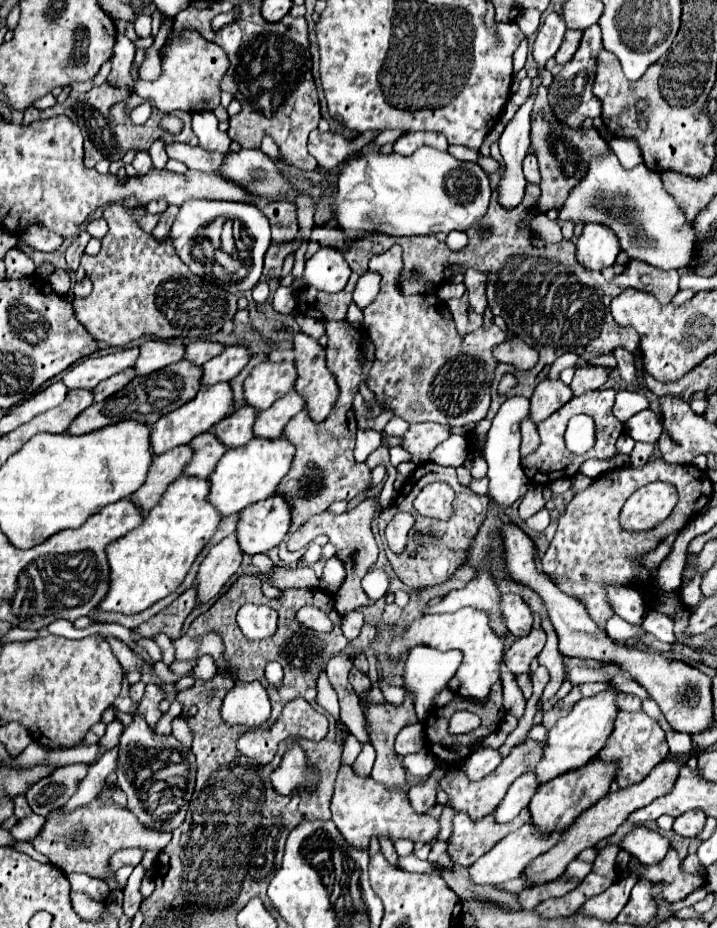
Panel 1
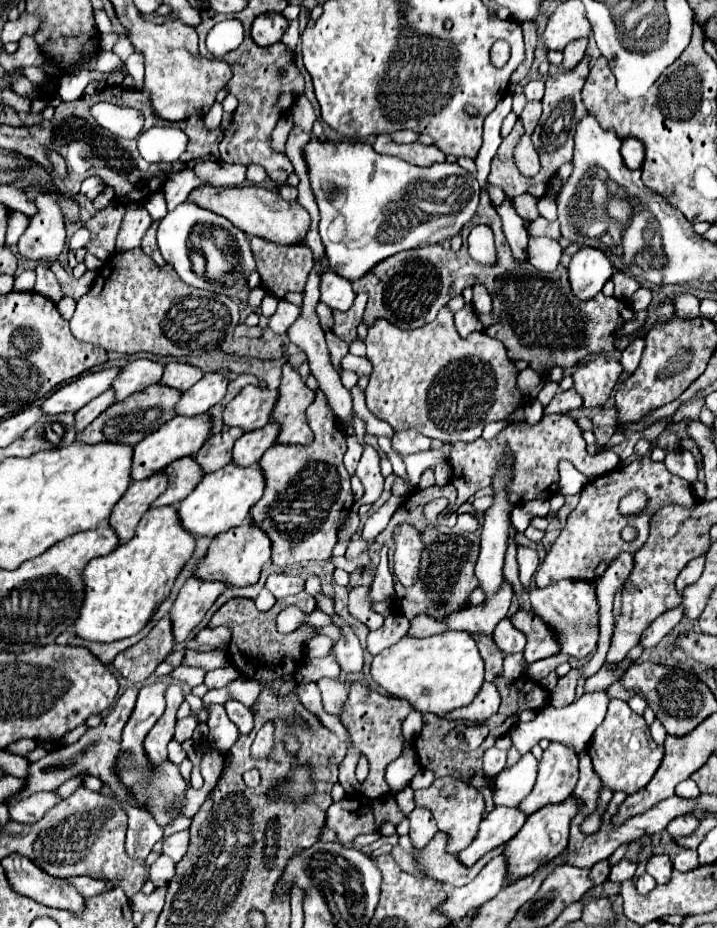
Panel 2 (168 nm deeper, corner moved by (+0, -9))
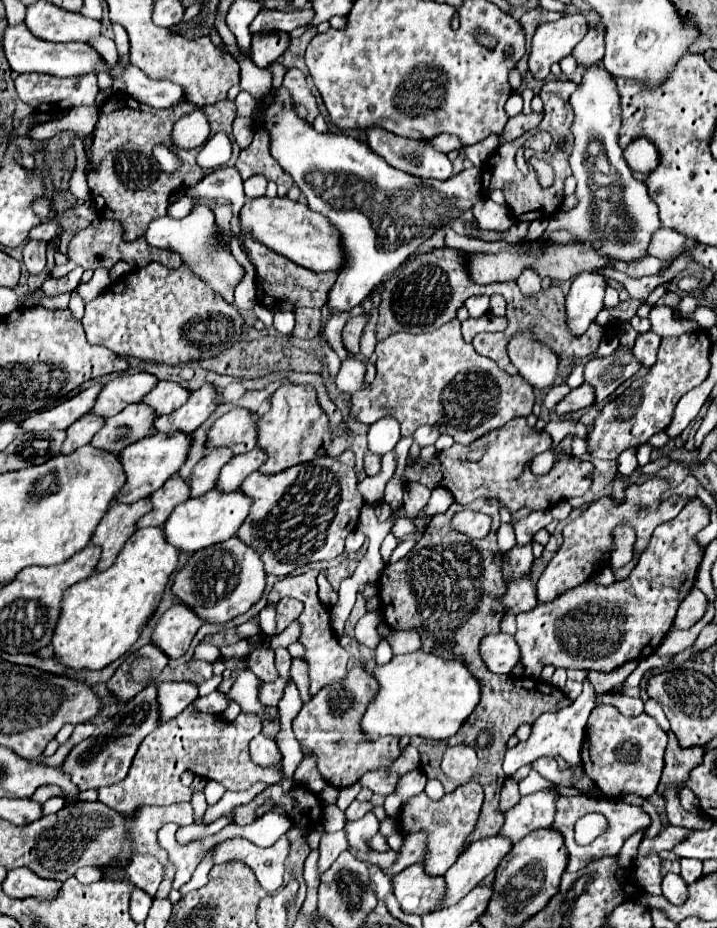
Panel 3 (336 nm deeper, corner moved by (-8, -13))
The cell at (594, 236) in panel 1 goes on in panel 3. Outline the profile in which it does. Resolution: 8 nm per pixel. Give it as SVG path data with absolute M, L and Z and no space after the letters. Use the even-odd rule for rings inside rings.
M580 273L566 295L566 325L572 335L584 335L604 307L606 279L600 273Z

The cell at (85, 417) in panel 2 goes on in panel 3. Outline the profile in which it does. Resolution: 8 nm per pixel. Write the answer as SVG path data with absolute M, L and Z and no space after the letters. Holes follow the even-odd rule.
M84 415L80 417L78 421L74 421L68 429L66 429L66 439L64 439L64 445L62 445L62 451L66 455L70 455L72 451L88 445L94 437L94 433L102 427L102 421L100 417L94 417L94 415Z

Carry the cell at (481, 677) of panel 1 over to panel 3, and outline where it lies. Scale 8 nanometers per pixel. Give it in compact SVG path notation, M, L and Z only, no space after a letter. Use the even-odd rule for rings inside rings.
M416 651L410 655L392 657L390 663L374 667L372 673L374 673L374 679L378 681L378 693L368 703L368 709L364 717L360 719L360 729L362 733L366 733L370 741L376 741L376 737L384 737L384 735L392 735L392 737L414 737L416 735L422 739L444 741L456 735L460 725L468 719L468 715L474 711L474 707L480 701L480 685L460 659L444 661L442 657L436 657L432 653Z

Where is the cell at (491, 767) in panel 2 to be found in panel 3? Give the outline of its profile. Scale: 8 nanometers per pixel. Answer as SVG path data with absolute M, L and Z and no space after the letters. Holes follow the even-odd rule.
M584 683L584 691L580 693L580 697L570 707L560 709L558 715L544 713L538 721L534 721L532 735L526 741L522 741L516 747L512 747L512 749L506 751L506 757L504 757L504 773L510 777L522 765L530 765L530 763L534 763L540 757L550 757L550 759L562 757L568 767L580 765L580 747L582 747L582 741L584 741L584 727L586 727L586 721L588 721L592 709L596 707L594 697L596 697L594 687L590 687L590 683Z

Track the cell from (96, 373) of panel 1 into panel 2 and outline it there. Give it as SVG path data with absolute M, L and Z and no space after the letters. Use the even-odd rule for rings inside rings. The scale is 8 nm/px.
M108 367L100 371L90 371L80 375L78 379L66 383L58 389L52 397L42 403L44 413L64 413L64 411L78 411L102 391L112 387L114 377L120 373L118 367Z

